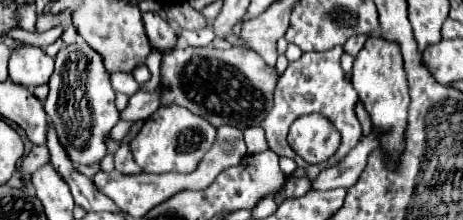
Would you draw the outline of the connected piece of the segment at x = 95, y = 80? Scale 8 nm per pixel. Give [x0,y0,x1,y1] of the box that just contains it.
[45,37,119,165]

